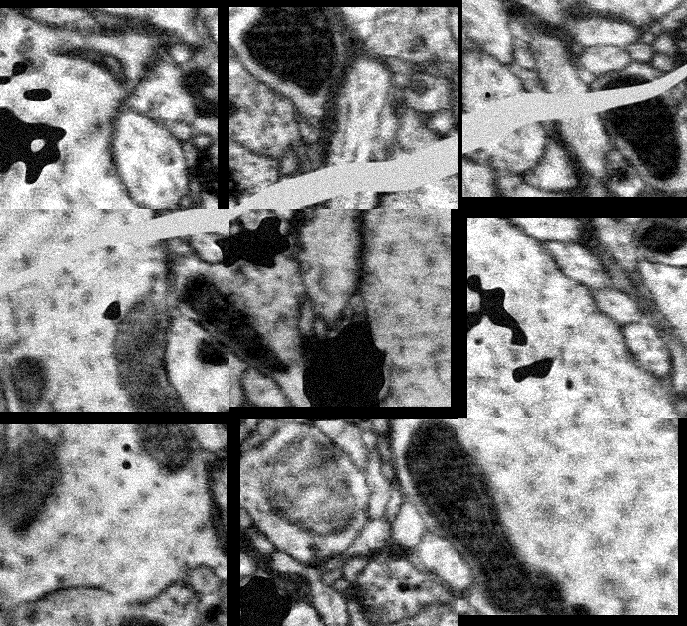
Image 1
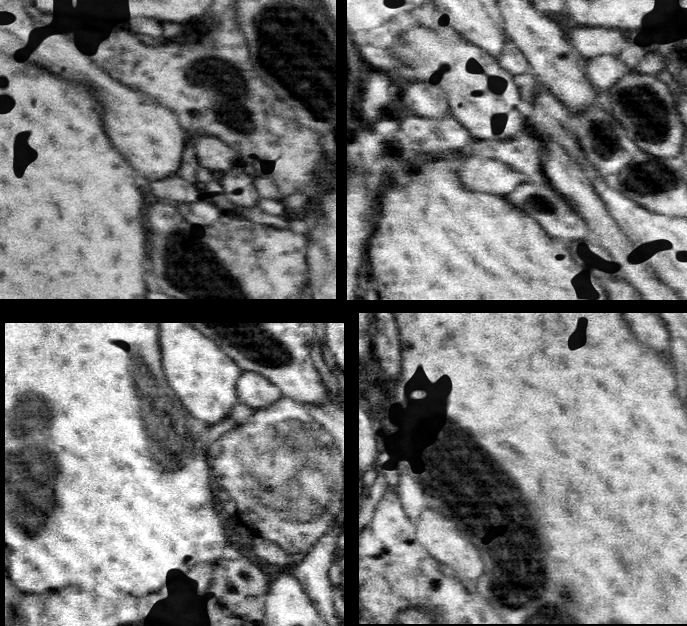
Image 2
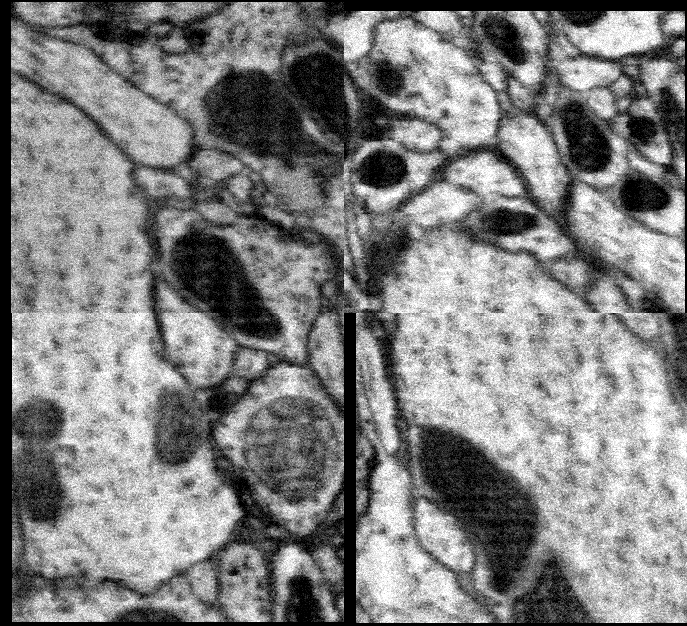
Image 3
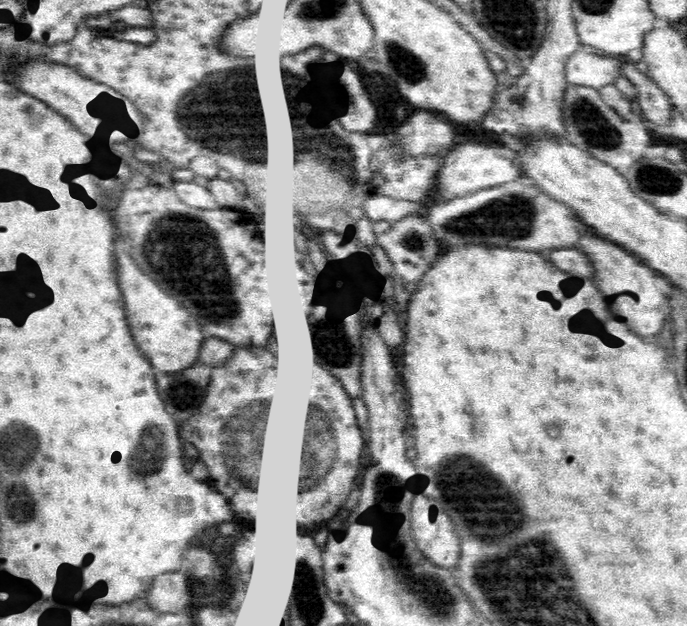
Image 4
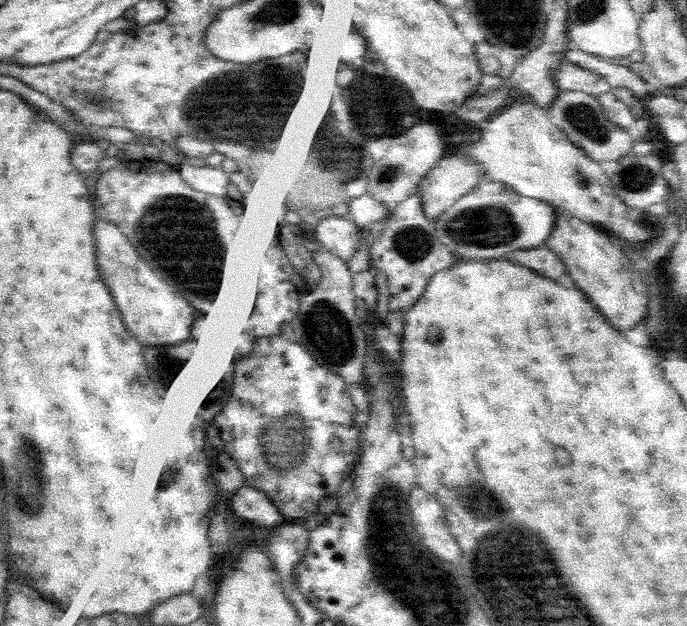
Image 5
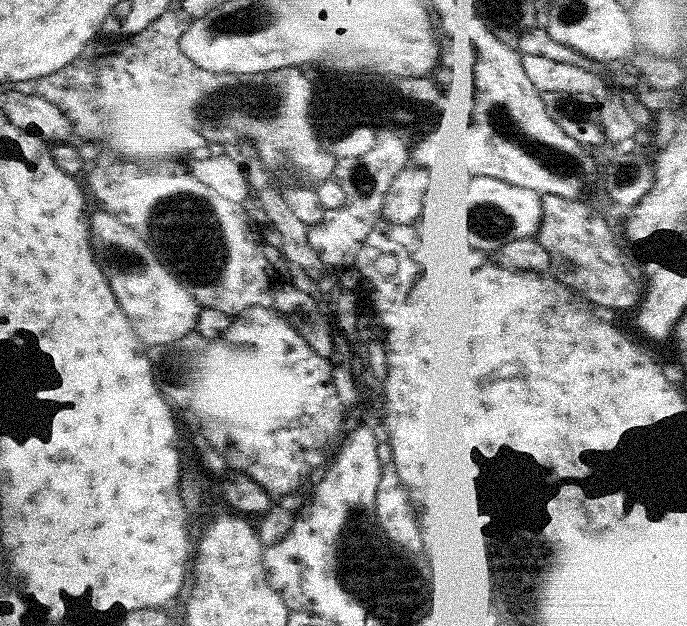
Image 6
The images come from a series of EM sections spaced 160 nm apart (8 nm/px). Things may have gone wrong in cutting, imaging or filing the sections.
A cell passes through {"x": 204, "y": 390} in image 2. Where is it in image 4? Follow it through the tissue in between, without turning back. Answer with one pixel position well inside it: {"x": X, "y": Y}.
{"x": 171, "y": 342}

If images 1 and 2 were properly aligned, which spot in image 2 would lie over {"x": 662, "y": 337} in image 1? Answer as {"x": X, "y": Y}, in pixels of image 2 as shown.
{"x": 666, "y": 318}

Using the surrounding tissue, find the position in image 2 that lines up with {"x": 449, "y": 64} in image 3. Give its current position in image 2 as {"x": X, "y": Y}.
{"x": 455, "y": 40}

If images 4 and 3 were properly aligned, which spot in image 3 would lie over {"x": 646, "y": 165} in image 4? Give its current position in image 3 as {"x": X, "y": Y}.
{"x": 627, "y": 174}

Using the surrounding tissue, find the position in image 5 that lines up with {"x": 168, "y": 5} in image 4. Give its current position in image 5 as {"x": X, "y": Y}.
{"x": 173, "y": 2}

